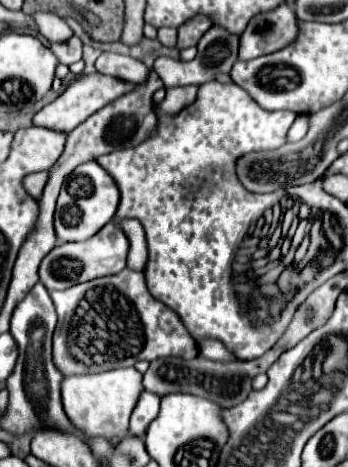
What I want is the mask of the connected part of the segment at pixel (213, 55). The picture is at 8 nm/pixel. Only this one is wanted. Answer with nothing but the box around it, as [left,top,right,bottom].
[154,28,238,88]

